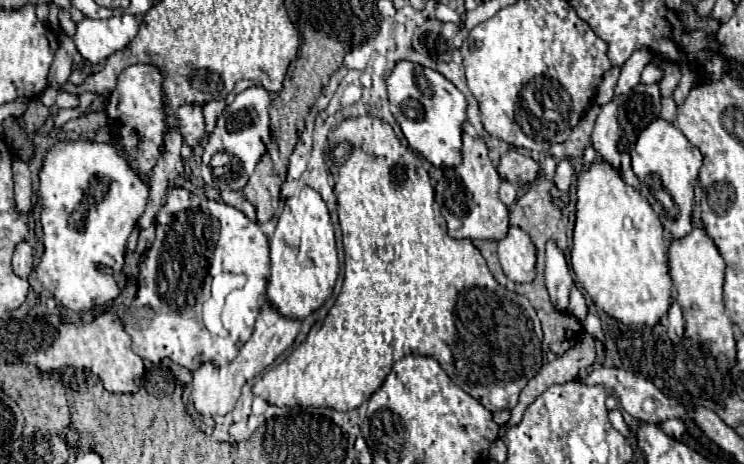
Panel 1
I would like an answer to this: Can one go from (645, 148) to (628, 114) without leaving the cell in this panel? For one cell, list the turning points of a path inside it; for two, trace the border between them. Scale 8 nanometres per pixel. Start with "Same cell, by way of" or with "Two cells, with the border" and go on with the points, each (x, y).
Two cells, with the border (640, 183), (633, 172), (630, 153), (635, 147), (640, 131), (643, 131), (655, 118), (660, 117)

